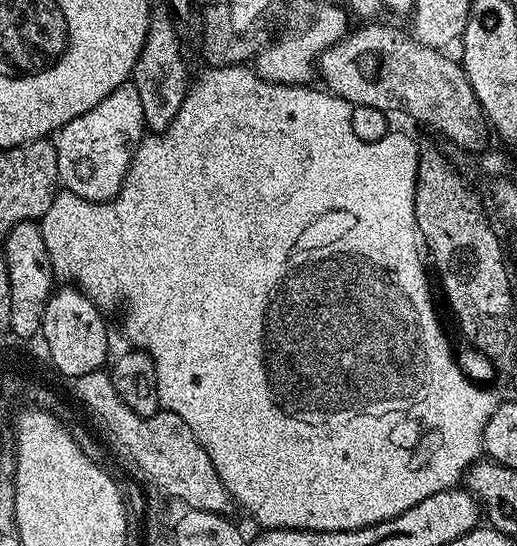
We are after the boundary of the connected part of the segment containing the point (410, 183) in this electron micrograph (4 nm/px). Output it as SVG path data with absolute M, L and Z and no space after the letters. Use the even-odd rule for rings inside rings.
M243 64L230 65L225 68L203 69L200 77L191 81L189 90L184 96L178 114L174 114L174 122L164 132L148 134L143 137L132 153L128 173L125 175L124 184L112 200L104 203L86 201L77 194L65 190L57 191L55 198L50 202L50 210L40 217L40 233L42 242L46 242L46 250L50 254L52 271L61 281L71 282L79 288L85 296L92 299L93 304L101 310L112 308L116 299L124 299L124 336L129 340L133 349L147 352L156 367L157 396L160 399L159 407L166 412L178 414L186 426L190 426L190 434L198 438L198 442L210 454L210 462L214 462L214 470L218 470L218 478L226 486L228 495L233 501L239 496L258 496L258 519L255 523L261 529L266 528L293 528L294 530L358 530L383 520L394 518L402 514L402 510L410 510L410 506L418 506L422 498L430 498L430 494L438 494L442 490L457 485L471 464L481 459L484 447L484 427L490 422L490 414L494 414L498 397L488 388L479 388L474 381L456 365L452 357L452 348L440 329L440 320L428 301L428 276L424 273L424 264L420 261L422 248L418 243L416 231L416 215L414 214L414 194L416 193L416 171L418 170L418 147L404 132L389 131L378 142L362 142L358 134L354 134L354 126L350 126L353 105L341 96L334 96L327 90L316 86L301 86L298 84L269 84L261 76L257 76L251 67Z

